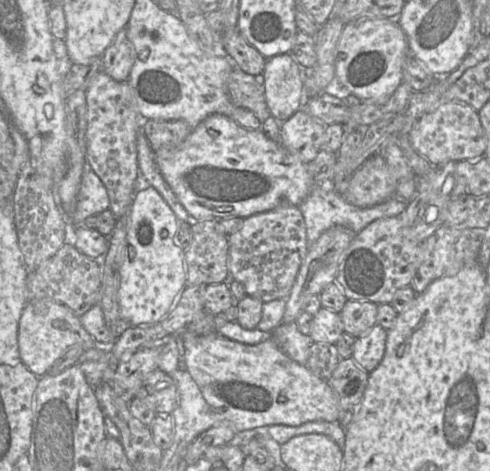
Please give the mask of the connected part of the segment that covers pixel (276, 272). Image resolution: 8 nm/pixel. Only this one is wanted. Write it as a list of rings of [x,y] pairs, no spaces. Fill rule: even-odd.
[[[288,203],[254,214],[244,218],[241,227],[228,236],[228,245],[229,278],[242,283],[246,295],[264,303],[287,297],[308,250],[303,215]]]

